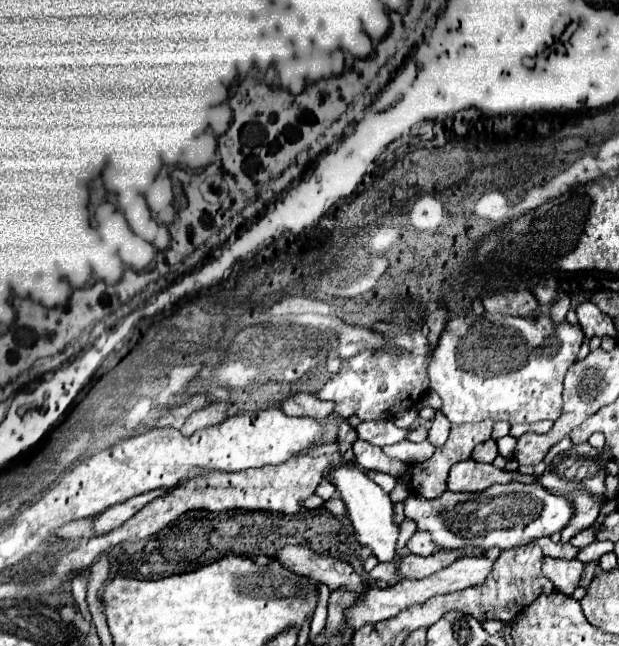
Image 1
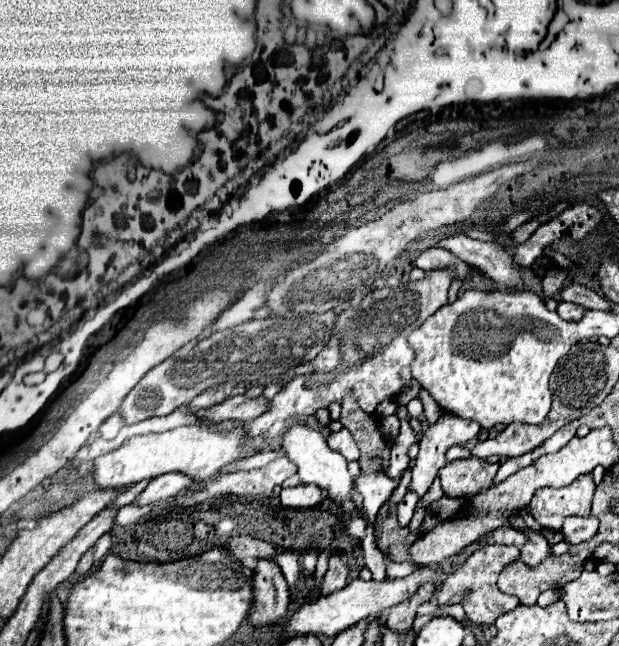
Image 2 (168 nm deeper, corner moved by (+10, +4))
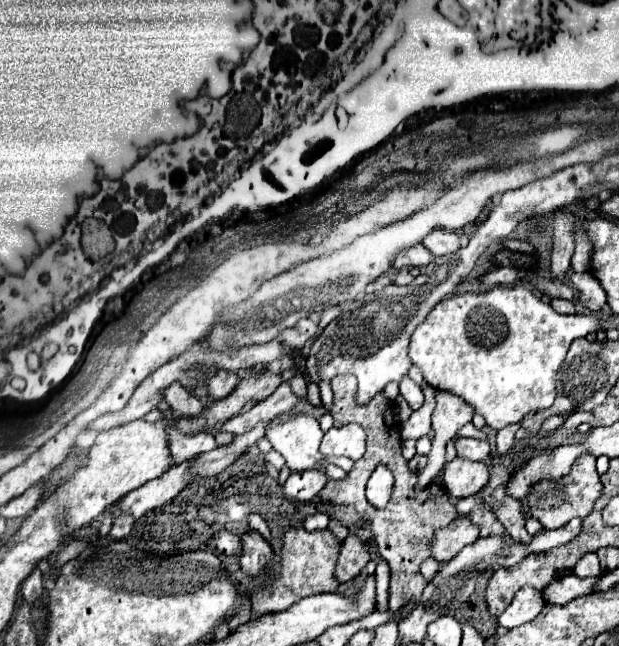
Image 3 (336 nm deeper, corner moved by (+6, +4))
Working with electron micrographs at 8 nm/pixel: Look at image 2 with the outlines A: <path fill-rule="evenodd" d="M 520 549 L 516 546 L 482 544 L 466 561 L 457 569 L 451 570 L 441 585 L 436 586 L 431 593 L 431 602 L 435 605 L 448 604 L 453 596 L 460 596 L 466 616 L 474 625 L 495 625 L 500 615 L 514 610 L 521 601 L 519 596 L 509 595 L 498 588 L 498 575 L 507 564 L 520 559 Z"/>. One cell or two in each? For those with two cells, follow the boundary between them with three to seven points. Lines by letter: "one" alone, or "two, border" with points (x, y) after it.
A: one

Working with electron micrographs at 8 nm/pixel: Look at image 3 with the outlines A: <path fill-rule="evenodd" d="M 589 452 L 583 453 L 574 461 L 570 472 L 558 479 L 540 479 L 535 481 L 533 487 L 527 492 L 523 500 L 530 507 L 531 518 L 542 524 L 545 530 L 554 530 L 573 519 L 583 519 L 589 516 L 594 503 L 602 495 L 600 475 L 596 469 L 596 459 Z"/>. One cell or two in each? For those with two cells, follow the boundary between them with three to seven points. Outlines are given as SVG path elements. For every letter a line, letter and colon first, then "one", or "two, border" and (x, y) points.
A: one

